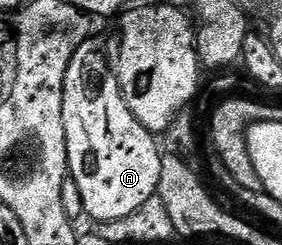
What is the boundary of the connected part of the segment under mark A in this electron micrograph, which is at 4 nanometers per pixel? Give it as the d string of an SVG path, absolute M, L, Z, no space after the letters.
M81 40L79 47L70 59L70 67L64 80L64 98L62 99L62 123L66 127L66 151L68 152L68 172L78 185L78 191L84 200L84 212L93 217L93 222L122 219L146 199L157 196L156 188L162 171L162 149L156 146L157 138L126 107L126 99L120 90L113 66L100 54L100 45L96 41Z

